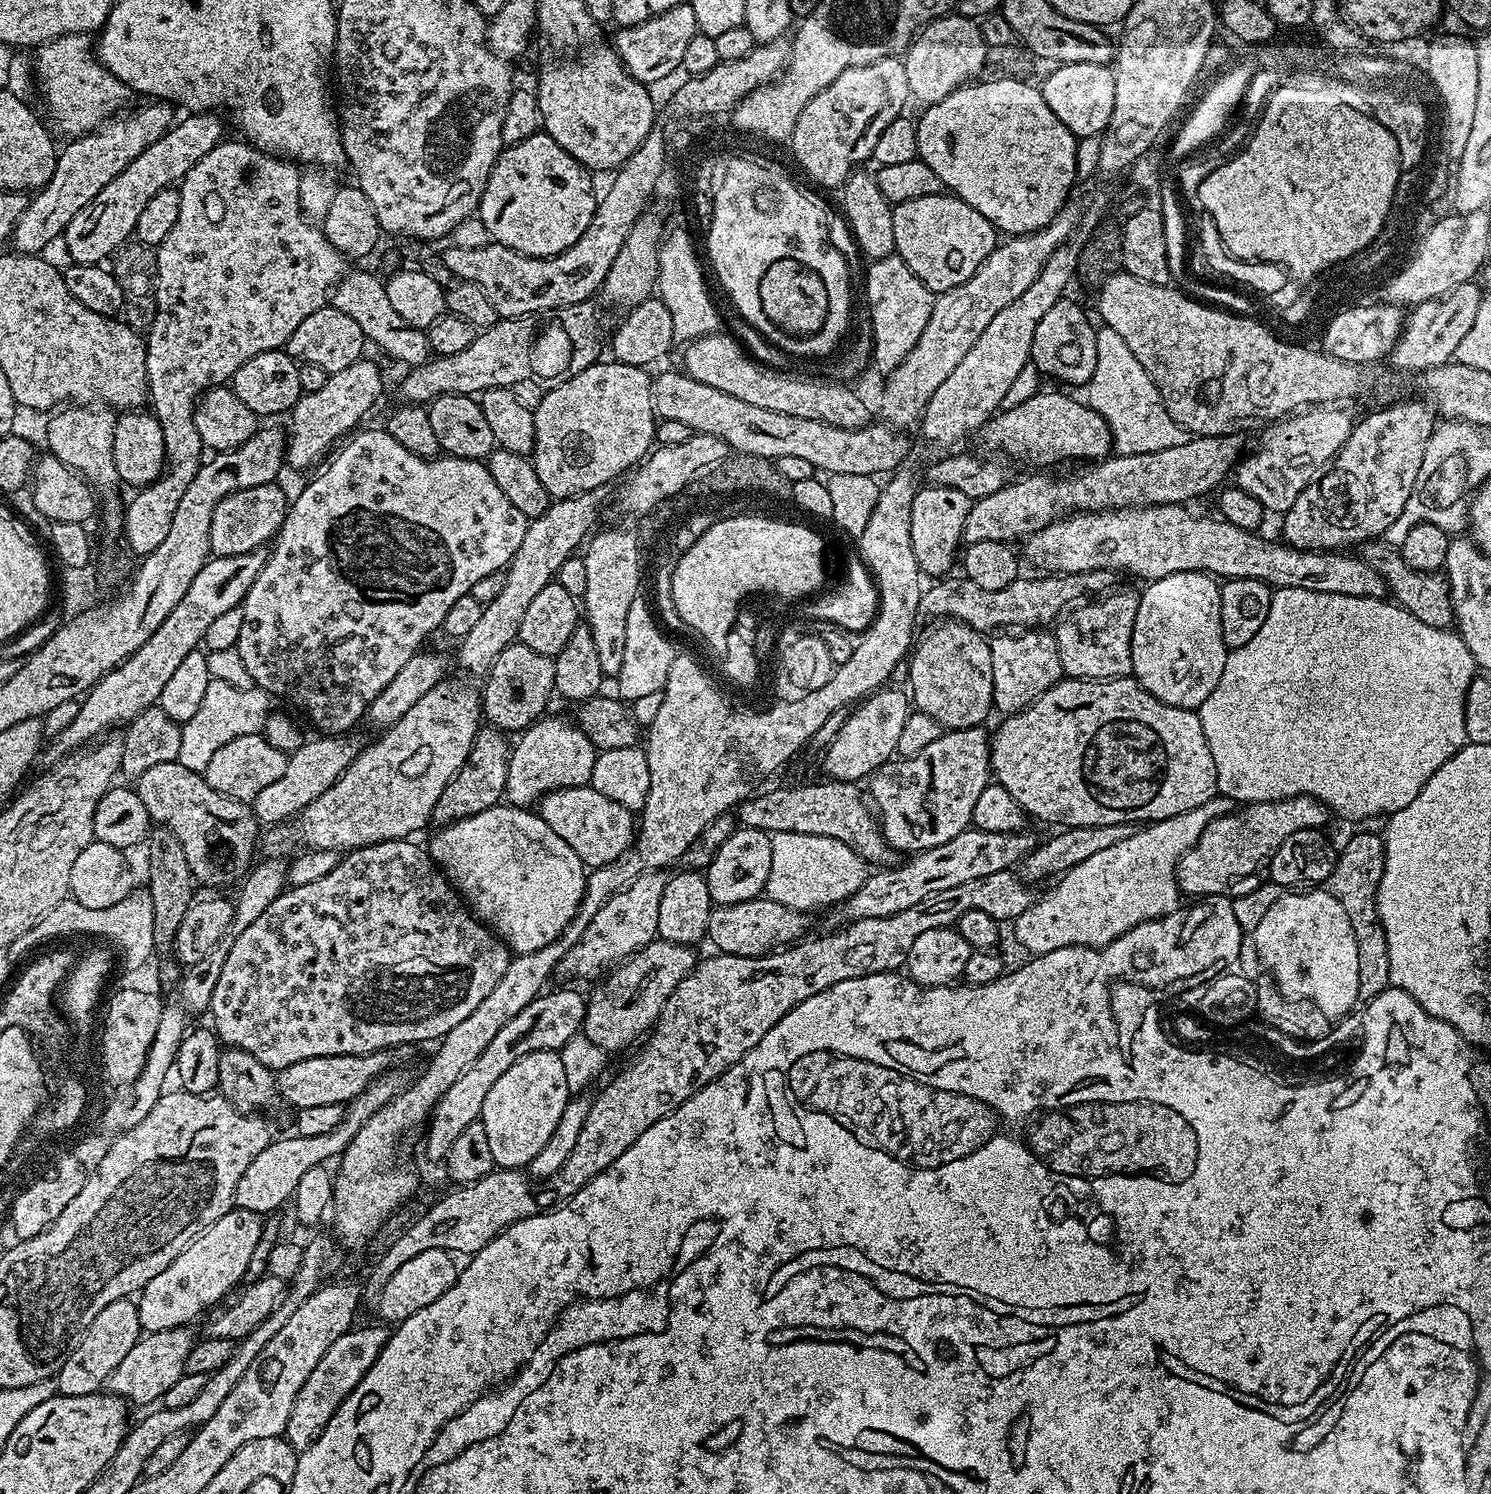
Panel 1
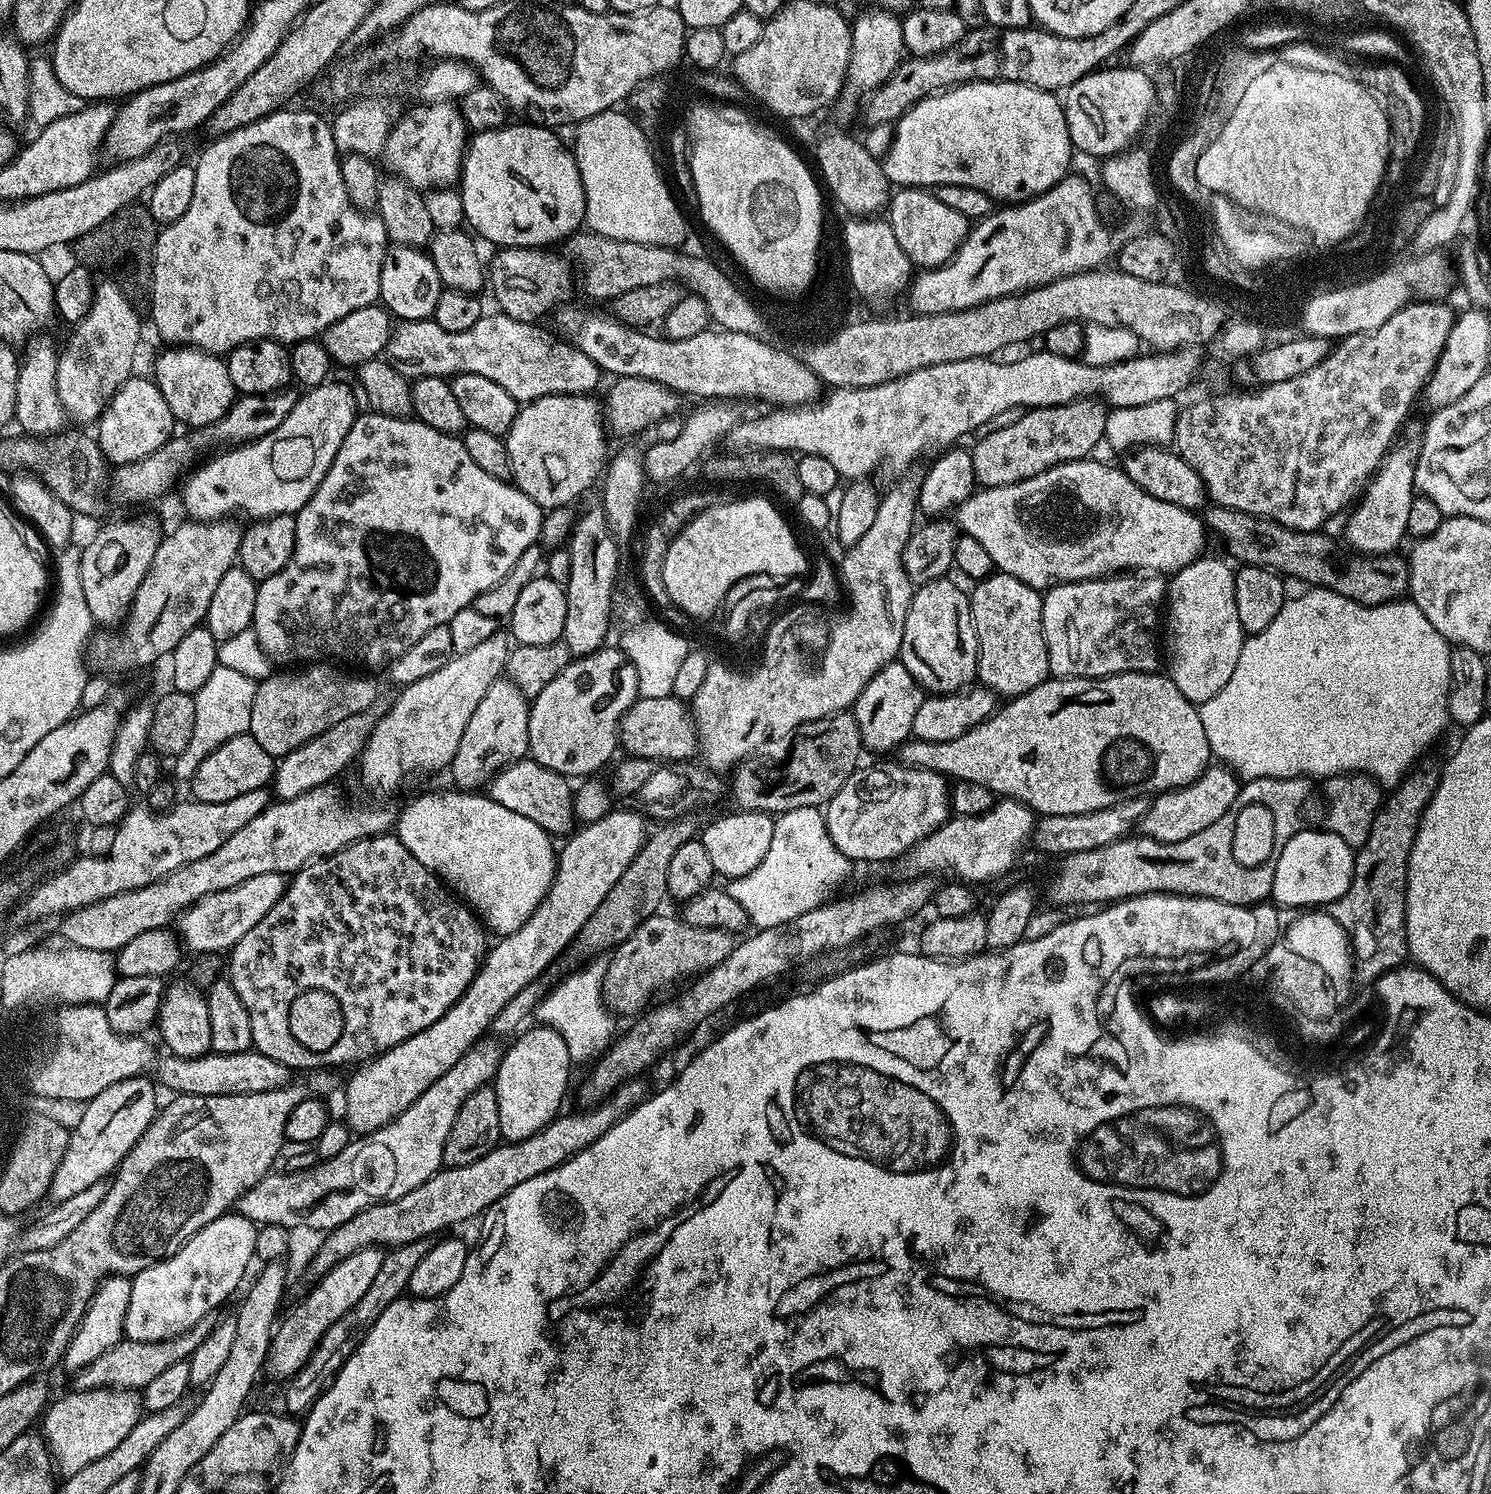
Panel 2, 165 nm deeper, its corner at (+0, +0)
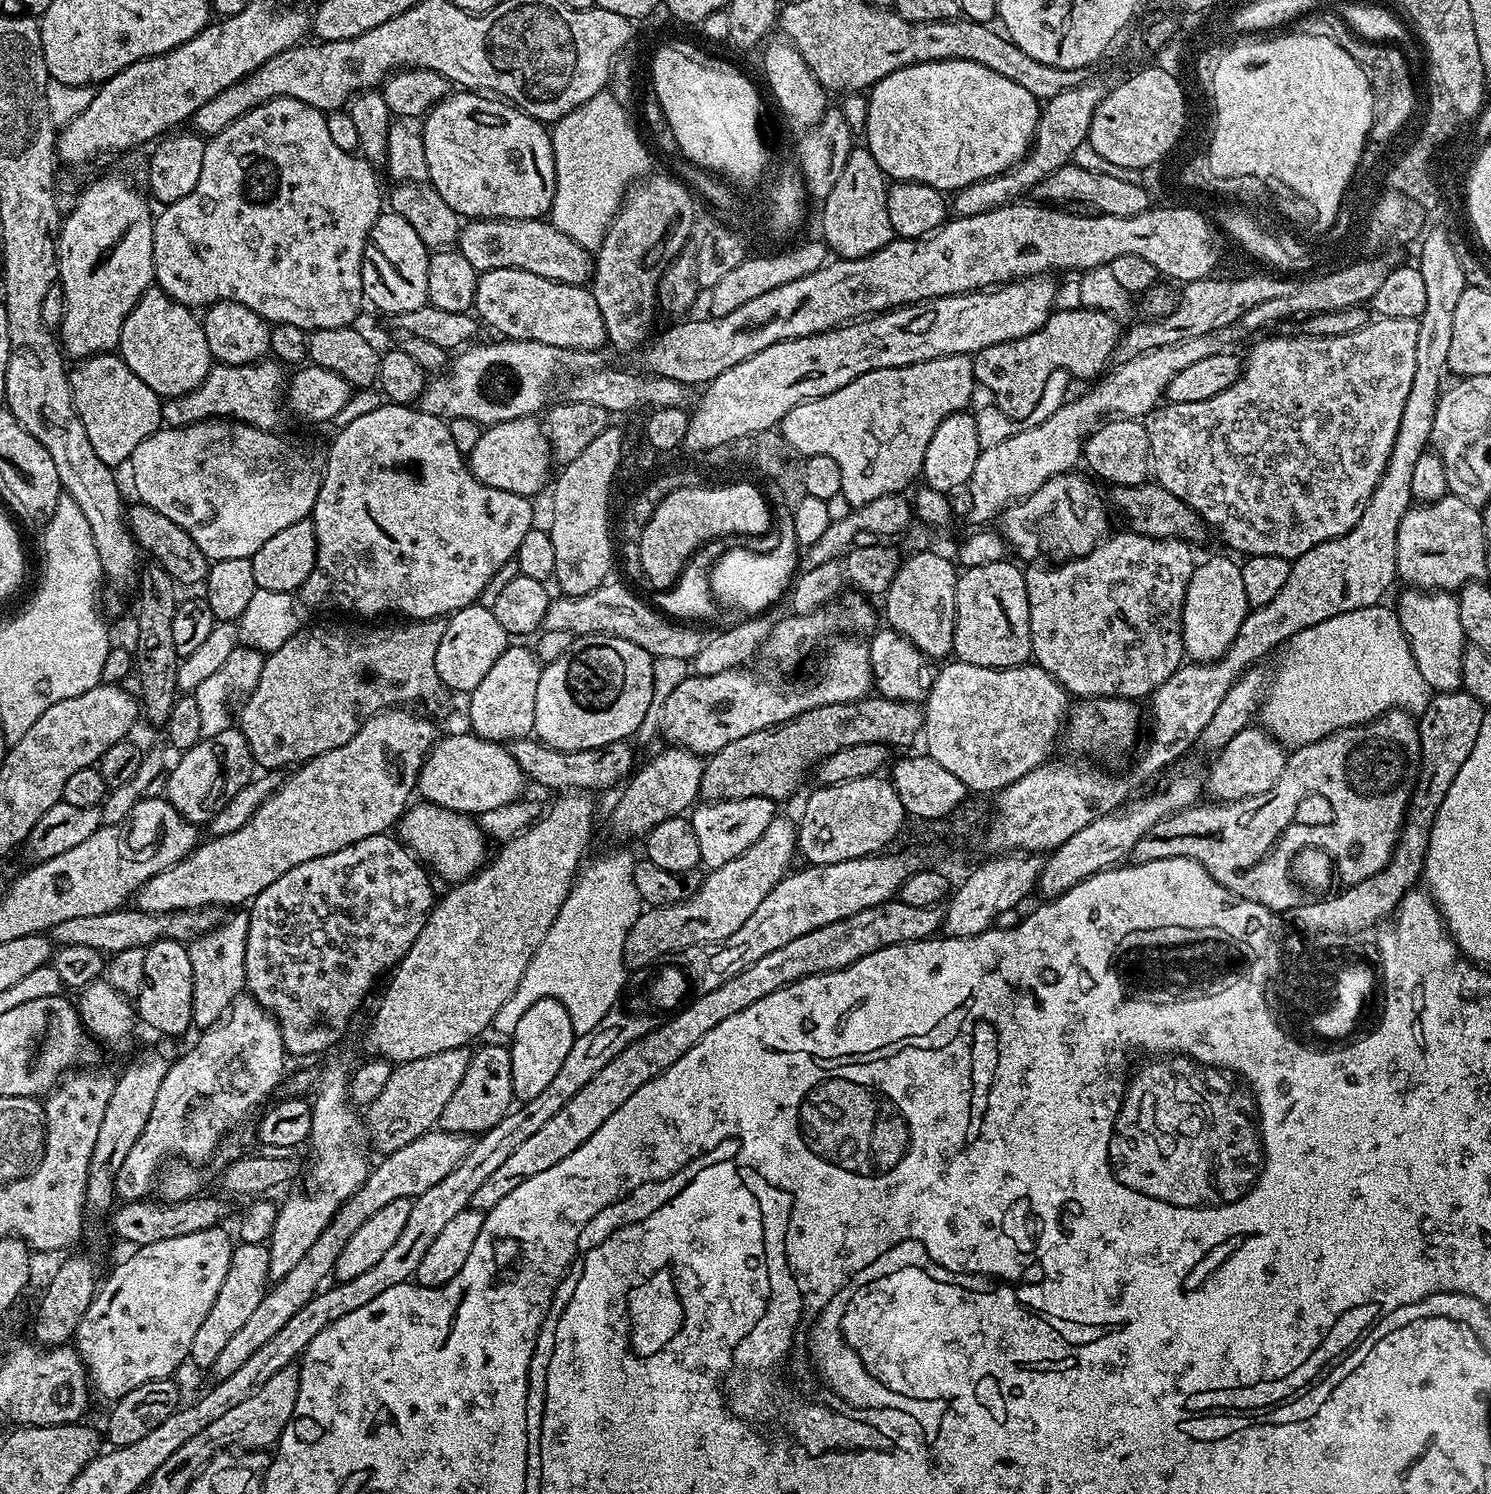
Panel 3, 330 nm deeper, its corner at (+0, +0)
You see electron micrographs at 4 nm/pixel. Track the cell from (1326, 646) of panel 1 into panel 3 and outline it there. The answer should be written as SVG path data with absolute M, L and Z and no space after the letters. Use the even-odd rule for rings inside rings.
M1378 603L1362 610L1339 612L1334 618L1326 618L1326 622L1318 622L1288 639L1279 653L1280 665L1276 676L1274 672L1271 677L1268 694L1258 713L1259 723L1269 736L1295 750L1315 740L1325 740L1332 732L1366 724L1391 708L1413 714L1426 710L1430 699L1426 678L1422 678L1422 670L1418 670L1418 662L1414 662L1400 619L1391 607L1384 607Z

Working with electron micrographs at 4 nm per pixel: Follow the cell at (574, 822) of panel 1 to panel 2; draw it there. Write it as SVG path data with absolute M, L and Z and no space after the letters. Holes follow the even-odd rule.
M525 758L506 765L488 780L486 794L494 802L498 802L498 806L506 806L506 810L514 810L514 814L530 818L530 822L538 822L538 826L542 826L542 830L549 836L564 838L574 828L572 810L574 788L568 784L571 784L569 777L542 766L534 759Z

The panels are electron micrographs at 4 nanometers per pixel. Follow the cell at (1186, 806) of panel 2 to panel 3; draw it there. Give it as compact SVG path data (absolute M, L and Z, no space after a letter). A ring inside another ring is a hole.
M1260 726L1243 728L1226 746L1215 753L1212 769L1206 772L1206 792L1216 802L1241 800L1258 794L1266 794L1284 769L1286 759L1285 745L1279 744Z

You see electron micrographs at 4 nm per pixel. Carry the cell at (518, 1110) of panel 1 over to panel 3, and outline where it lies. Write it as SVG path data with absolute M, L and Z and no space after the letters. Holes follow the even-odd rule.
M542 998L518 1018L510 1037L510 1074L512 1075L512 1094L517 1101L523 1102L542 1094L546 1085L558 1074L570 1046L575 1042L578 1030L572 1024L572 1014L554 998Z

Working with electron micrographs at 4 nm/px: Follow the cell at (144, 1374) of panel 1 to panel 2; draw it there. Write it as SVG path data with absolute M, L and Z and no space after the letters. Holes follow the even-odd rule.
M110 1388L71 1391L57 1400L55 1397L42 1413L42 1439L48 1445L55 1471L61 1477L78 1474L82 1466L90 1466L90 1462L114 1450L114 1446L134 1430L142 1415L142 1400L135 1391Z

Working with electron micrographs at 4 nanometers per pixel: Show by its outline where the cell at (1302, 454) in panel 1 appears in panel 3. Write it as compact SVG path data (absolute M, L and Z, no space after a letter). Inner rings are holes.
M1415 316L1389 320L1376 318L1358 330L1341 336L1303 334L1304 336L1272 336L1269 340L1258 341L1248 360L1246 356L1238 382L1234 382L1230 390L1222 390L1222 394L1214 394L1214 398L1206 398L1206 402L1165 403L1143 417L1142 423L1149 435L1150 472L1155 483L1170 490L1174 498L1182 498L1182 502L1190 505L1215 535L1217 532L1234 551L1244 552L1248 556L1281 556L1291 562L1306 554L1306 550L1346 534L1356 525L1358 518L1362 518L1362 510L1366 510L1366 502L1370 502L1370 494L1374 494L1386 470L1394 438L1398 438L1398 422L1402 422L1402 410L1410 395L1410 386L1414 386L1414 358L1419 325L1420 321Z

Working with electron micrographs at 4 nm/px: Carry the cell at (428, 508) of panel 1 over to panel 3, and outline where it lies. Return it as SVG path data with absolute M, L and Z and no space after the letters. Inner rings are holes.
M391 402L381 403L381 408L372 408L369 412L364 412L361 416L356 416L336 437L332 440L332 445L328 448L328 464L323 465L322 479L320 482L320 489L318 490L318 498L314 502L312 507L311 521L314 526L314 534L316 535L316 541L318 542L318 550L316 551L316 561L314 562L314 570L310 570L310 578L306 578L306 582L301 586L298 593L301 600L305 604L312 606L321 604L324 608L341 608L344 612L353 612L356 616L380 616L376 618L384 618L387 612L397 612L397 617L407 618L409 620L435 620L437 618L447 618L452 615L453 612L462 610L466 606L477 603L480 595L486 590L486 582L490 582L490 578L494 578L494 574L498 569L506 562L510 562L514 559L518 546L522 546L522 538L526 538L528 531L534 527L534 520L532 520L532 504L533 501L527 496L519 496L518 494L510 494L506 490L498 490L497 488L491 488L486 486L482 482L478 482L478 478L474 478L474 474L468 469L468 462L465 453L458 450L458 446L454 446L454 438L450 438L450 430L447 423L441 417L434 414L426 414L420 411L419 407L409 406L406 404L393 404Z

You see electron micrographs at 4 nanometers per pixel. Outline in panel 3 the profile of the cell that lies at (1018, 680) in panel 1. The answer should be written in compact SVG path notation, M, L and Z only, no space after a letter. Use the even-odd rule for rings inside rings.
M1005 558L998 562L990 562L986 566L965 568L956 577L956 617L952 651L955 659L966 662L970 666L1013 668L1032 660L1030 606L1026 598L1026 582L1021 565L1011 564L1010 560Z

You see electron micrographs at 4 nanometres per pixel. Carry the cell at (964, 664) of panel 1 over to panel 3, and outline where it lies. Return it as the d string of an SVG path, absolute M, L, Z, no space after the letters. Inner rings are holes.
M935 550L911 553L901 563L890 582L888 591L882 597L884 616L888 619L885 620L887 627L905 636L933 662L943 661L953 655L958 568L951 559L949 560L939 556Z

